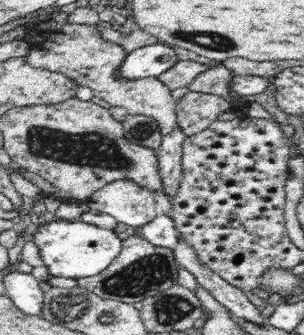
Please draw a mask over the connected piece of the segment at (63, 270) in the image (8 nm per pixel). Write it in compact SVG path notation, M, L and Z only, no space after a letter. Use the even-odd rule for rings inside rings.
M59 219L32 227L32 230L33 241L40 249L50 276L80 279L100 274L120 254L122 248L122 240L114 231L82 220Z

